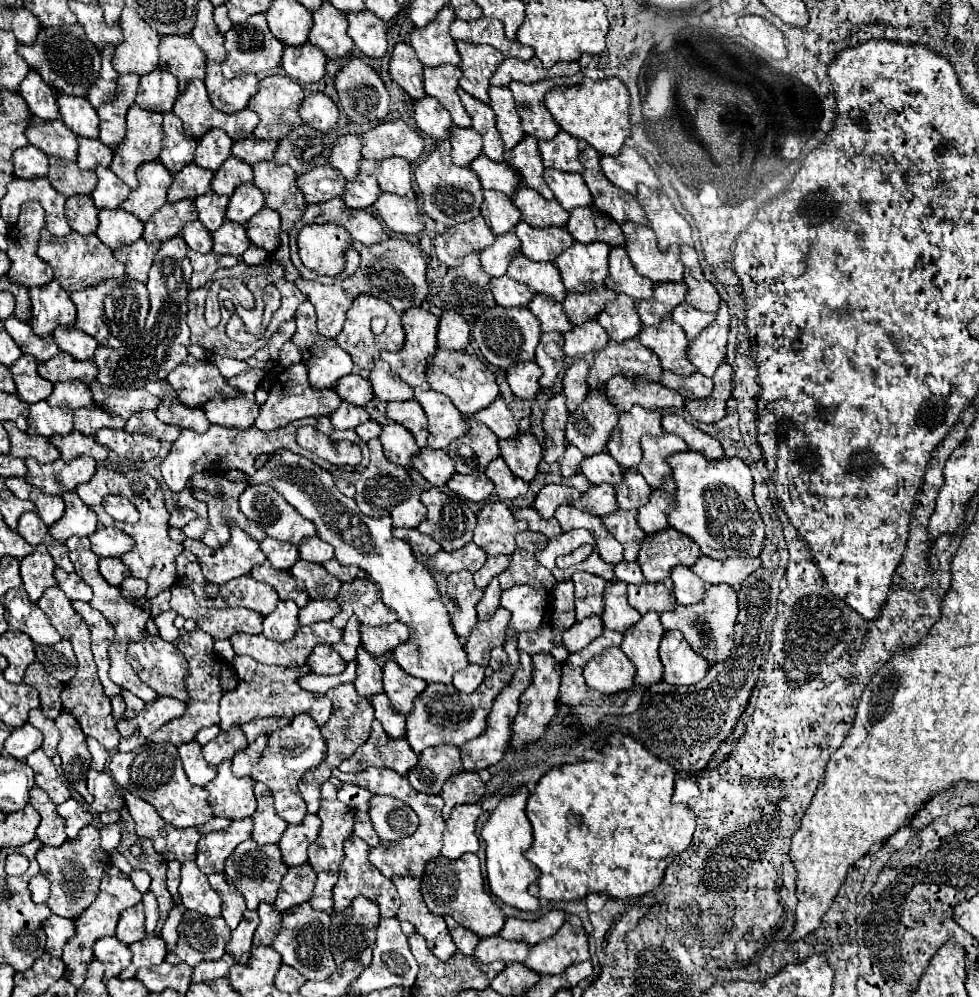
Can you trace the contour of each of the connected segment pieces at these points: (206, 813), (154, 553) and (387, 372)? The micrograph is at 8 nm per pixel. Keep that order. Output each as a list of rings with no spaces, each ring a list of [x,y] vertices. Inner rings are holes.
[[[150,743],[128,753],[116,751],[108,763],[108,771],[120,787],[148,801],[164,821],[176,827],[198,827],[214,817],[206,803],[206,789],[188,781],[174,743]]]
[[[98,469],[96,475],[88,483],[76,487],[76,493],[98,515],[98,519],[102,519],[102,499],[108,493],[124,495],[140,511],[140,521],[136,525],[120,525],[120,529],[124,533],[128,533],[136,541],[136,547],[130,553],[122,555],[122,561],[130,567],[130,571],[132,571],[134,577],[144,579],[148,583],[146,599],[156,597],[164,589],[168,589],[168,587],[172,587],[176,583],[177,572],[175,561],[176,557],[184,551],[184,547],[180,543],[170,541],[170,537],[168,537],[168,519],[170,519],[170,513],[164,507],[164,493],[162,493],[162,489],[160,489],[160,485],[158,485],[156,479],[152,479],[148,473],[142,473],[142,471],[122,473],[122,471]]]
[[[374,361],[374,367],[370,371],[370,383],[374,387],[374,393],[380,401],[406,401],[412,399],[412,387],[408,387],[398,375],[392,375],[392,369],[384,361]]]

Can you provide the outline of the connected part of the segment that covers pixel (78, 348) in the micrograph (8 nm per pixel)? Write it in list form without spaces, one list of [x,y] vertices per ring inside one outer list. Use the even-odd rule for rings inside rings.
[[[68,327],[68,331],[54,331],[54,337],[58,347],[78,361],[92,359],[94,351],[98,349],[96,339],[92,339],[92,335],[84,335],[84,331],[76,327]]]

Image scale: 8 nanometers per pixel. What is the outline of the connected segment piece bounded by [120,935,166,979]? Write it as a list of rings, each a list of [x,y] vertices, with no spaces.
[[[148,935],[138,943],[130,945],[132,951],[132,961],[130,965],[120,973],[120,979],[130,979],[136,975],[140,967],[150,967],[150,965],[160,965],[166,957],[166,943],[164,939],[156,935]]]

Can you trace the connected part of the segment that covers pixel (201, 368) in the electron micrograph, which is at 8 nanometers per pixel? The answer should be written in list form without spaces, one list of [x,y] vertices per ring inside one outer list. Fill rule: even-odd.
[[[188,355],[184,363],[180,363],[180,367],[176,367],[166,379],[186,407],[202,407],[214,395],[230,393],[230,387],[216,365],[206,359],[198,361],[192,355]]]

